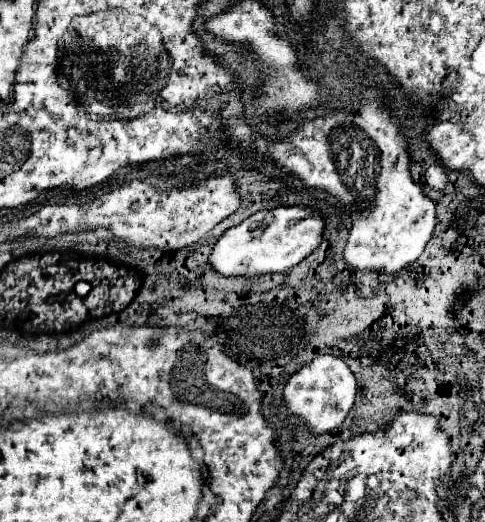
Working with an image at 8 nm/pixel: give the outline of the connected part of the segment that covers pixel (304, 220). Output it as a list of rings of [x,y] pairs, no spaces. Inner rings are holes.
[[[278,206],[246,218],[242,224],[226,230],[216,242],[210,264],[222,276],[258,276],[286,272],[310,256],[322,242],[324,218],[308,206]]]

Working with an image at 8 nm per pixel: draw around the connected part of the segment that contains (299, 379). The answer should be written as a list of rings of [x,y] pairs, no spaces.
[[[316,356],[314,362],[304,364],[302,370],[292,374],[284,388],[284,402],[288,410],[294,416],[306,420],[308,430],[314,432],[316,436],[330,432],[344,422],[348,410],[354,404],[354,396],[356,396],[354,374],[346,366],[346,362],[336,356]]]

